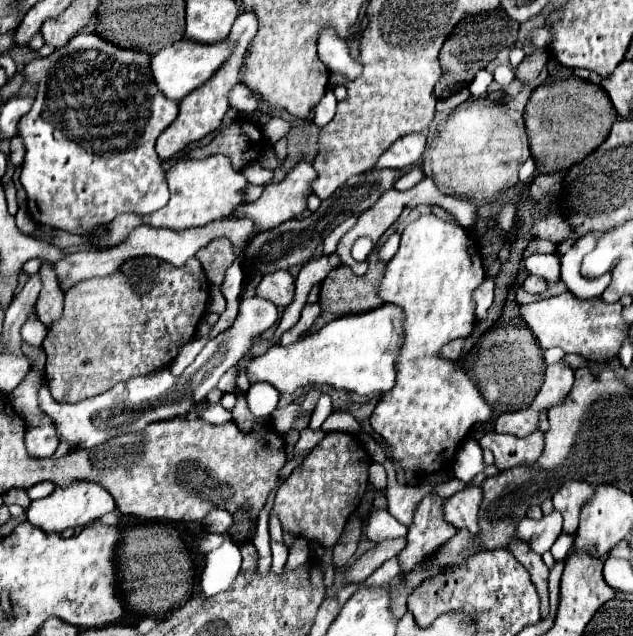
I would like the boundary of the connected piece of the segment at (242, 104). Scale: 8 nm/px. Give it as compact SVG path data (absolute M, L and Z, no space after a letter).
M239 83L239 85L231 91L231 95L229 95L229 105L235 107L237 111L251 113L251 111L255 111L255 109L259 107L259 97L257 97L257 93L249 91L243 83Z

